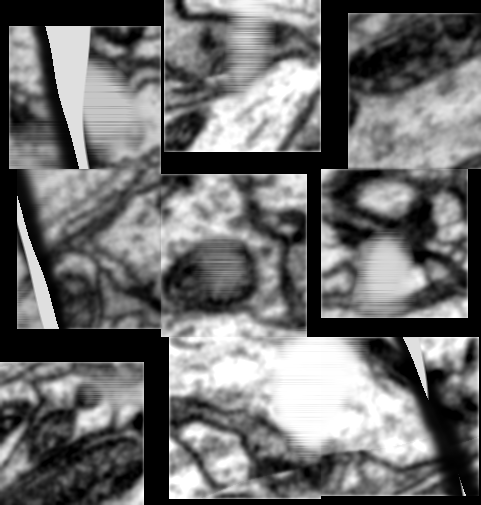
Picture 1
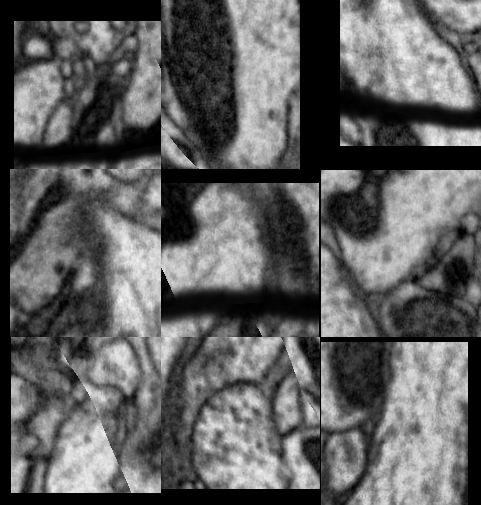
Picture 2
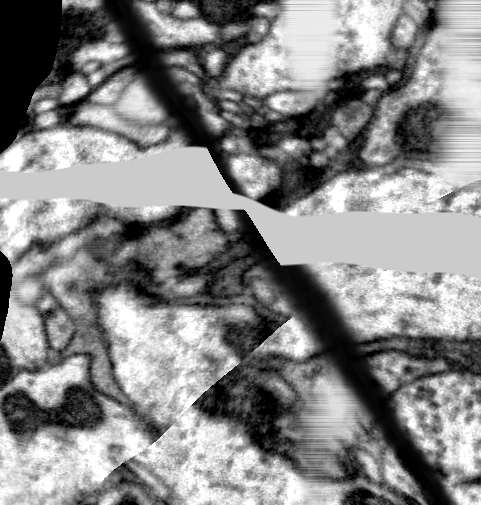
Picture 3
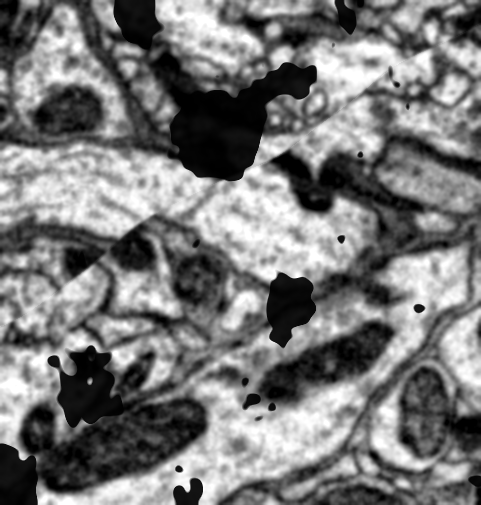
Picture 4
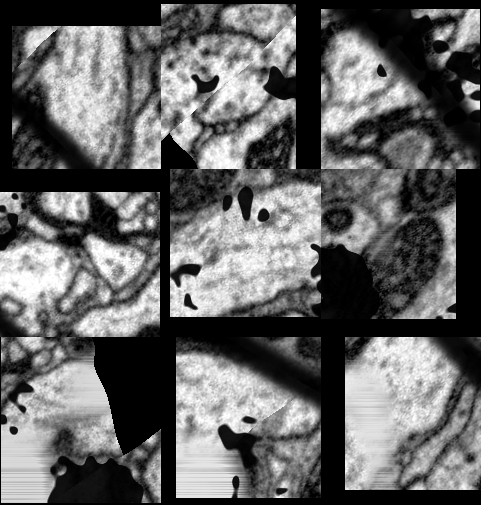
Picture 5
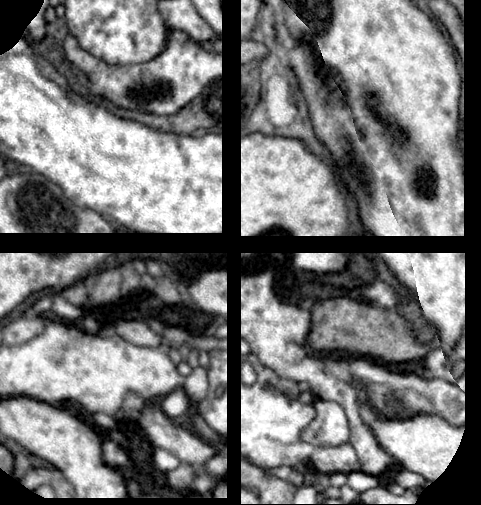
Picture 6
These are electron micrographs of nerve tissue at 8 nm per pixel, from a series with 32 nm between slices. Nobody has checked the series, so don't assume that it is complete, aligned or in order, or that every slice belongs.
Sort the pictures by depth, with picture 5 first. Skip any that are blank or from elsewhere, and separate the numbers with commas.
5, 1, 3, 2, 6, 4

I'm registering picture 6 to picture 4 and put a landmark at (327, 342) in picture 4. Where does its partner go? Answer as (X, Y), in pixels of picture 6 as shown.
(388, 155)

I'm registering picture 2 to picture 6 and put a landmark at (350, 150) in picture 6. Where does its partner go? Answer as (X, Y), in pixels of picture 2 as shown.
(299, 252)

